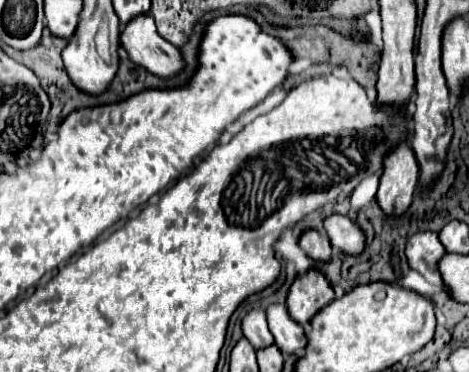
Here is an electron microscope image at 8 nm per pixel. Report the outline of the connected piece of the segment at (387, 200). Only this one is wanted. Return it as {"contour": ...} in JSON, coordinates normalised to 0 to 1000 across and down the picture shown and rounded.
{"contour":[[[870,382],[823,414],[810,468],[806,548],[823,575],[857,575],[883,527],[891,489],[891,435]]]}

